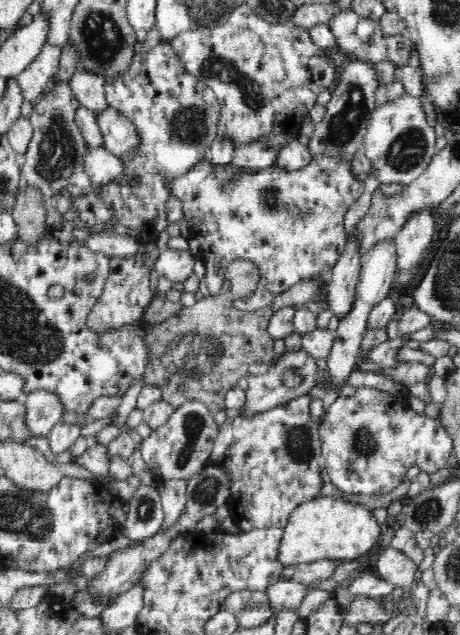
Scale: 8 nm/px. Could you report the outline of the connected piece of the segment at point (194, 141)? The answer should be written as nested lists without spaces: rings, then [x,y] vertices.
[[[169,41],[159,43],[155,46],[155,48],[153,48],[153,50],[147,53],[136,54],[128,72],[123,77],[119,76],[116,80],[107,81],[104,90],[108,106],[115,107],[123,116],[125,116],[125,118],[128,118],[130,122],[133,123],[138,136],[138,144],[135,148],[133,148],[133,150],[131,150],[131,152],[123,154],[120,158],[121,163],[123,164],[122,174],[124,174],[124,176],[121,176],[121,179],[113,180],[107,184],[102,184],[101,188],[99,188],[97,192],[93,192],[93,190],[85,190],[84,194],[78,196],[72,196],[71,194],[66,193],[66,196],[71,198],[70,210],[71,212],[75,212],[75,214],[77,214],[78,220],[81,220],[81,224],[83,224],[85,228],[93,228],[93,226],[99,226],[99,224],[121,224],[121,226],[129,228],[129,230],[133,232],[133,236],[135,236],[135,238],[142,238],[139,240],[141,244],[153,243],[161,232],[167,232],[167,226],[170,224],[169,217],[167,216],[168,209],[166,208],[167,201],[171,195],[171,187],[169,187],[169,184],[173,179],[187,174],[187,172],[196,167],[198,163],[207,159],[209,148],[211,148],[212,142],[217,138],[216,130],[220,117],[220,104],[216,100],[211,88],[208,88],[202,82],[198,82],[197,77],[187,72],[187,69],[179,61],[179,58],[174,52],[172,44]]]

